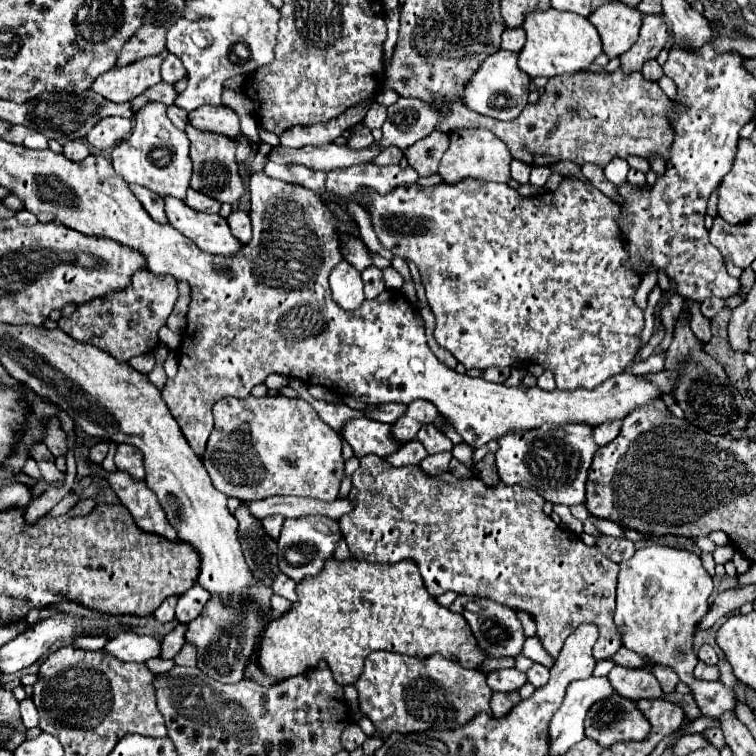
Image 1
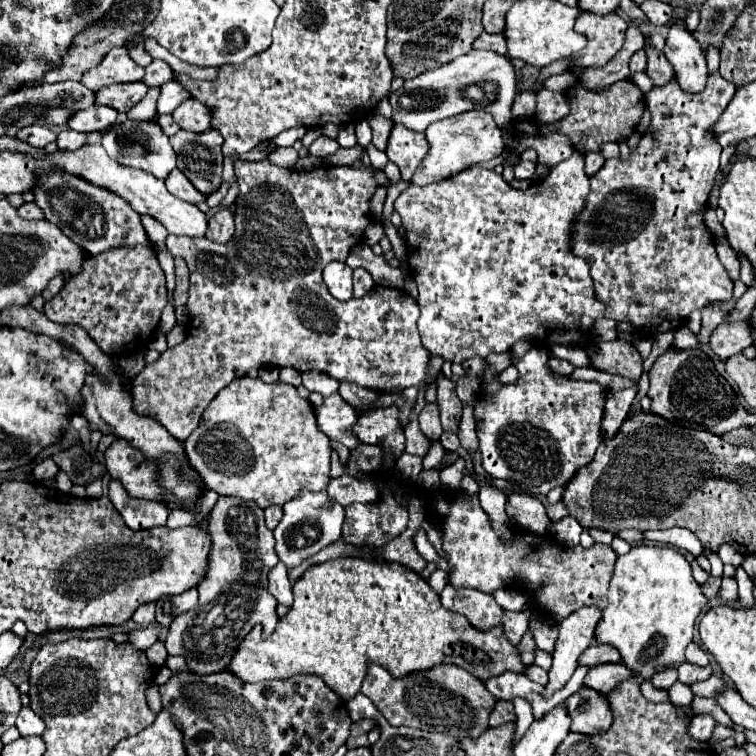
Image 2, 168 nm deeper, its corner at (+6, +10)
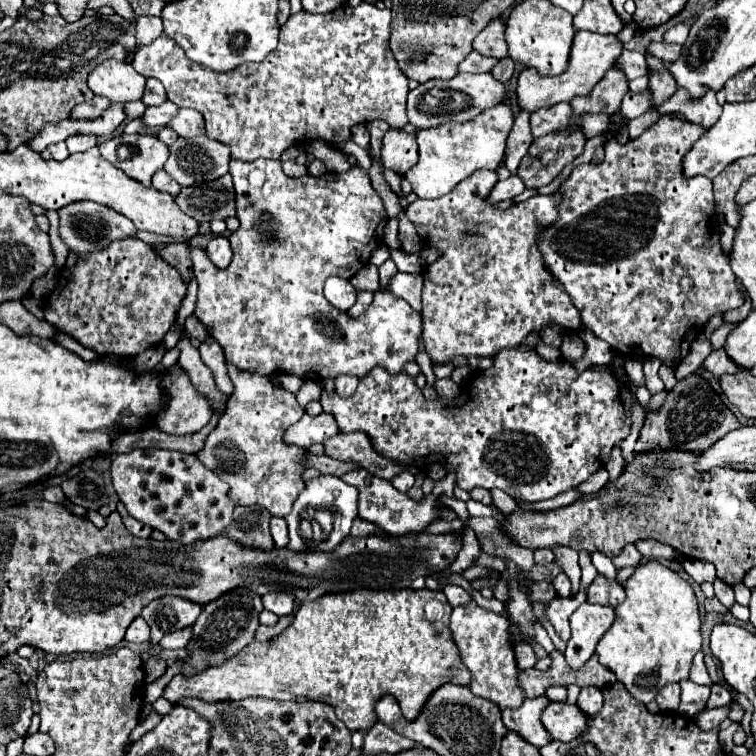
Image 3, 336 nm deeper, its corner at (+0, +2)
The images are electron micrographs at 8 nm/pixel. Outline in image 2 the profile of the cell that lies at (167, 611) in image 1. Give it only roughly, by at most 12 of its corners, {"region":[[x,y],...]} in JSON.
{"region":[[155,603],[135,611],[133,621],[147,627],[155,621]]}

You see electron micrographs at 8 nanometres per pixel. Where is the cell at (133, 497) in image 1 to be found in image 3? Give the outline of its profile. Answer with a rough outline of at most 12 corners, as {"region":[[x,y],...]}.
{"region":[[117,505],[117,511],[131,535],[149,537],[151,527],[135,521],[127,515],[125,507]]}

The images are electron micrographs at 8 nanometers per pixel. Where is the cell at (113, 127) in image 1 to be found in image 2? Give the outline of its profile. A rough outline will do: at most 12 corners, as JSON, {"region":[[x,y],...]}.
{"region":[[105,105],[73,115],[73,131],[105,131],[117,111]]}

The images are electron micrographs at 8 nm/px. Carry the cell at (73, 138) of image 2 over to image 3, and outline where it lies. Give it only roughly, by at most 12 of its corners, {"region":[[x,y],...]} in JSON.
{"region":[[95,135],[67,137],[69,153],[79,153],[95,147],[99,139]]}

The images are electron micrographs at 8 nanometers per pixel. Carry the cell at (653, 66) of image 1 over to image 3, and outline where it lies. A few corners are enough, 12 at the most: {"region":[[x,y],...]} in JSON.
{"region":[[623,51],[619,67],[629,81],[647,73],[645,55]]}

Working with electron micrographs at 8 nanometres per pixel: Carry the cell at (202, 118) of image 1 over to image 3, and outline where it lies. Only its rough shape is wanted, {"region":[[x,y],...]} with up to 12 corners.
{"region":[[179,109],[167,123],[179,137],[205,135],[199,111]]}

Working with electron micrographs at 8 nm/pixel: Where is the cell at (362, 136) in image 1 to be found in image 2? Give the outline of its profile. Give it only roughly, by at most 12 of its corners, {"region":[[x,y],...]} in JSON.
{"region":[[321,135],[309,147],[323,159],[339,149],[337,139]]}

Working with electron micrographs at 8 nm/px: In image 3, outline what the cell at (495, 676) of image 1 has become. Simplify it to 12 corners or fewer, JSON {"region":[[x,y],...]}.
{"region":[[547,697],[525,699],[503,711],[503,725],[541,749],[551,741],[539,713]]}

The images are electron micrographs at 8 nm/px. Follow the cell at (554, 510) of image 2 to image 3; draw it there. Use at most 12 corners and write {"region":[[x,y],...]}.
{"region":[[555,547],[555,563],[579,589],[581,567],[577,551]]}

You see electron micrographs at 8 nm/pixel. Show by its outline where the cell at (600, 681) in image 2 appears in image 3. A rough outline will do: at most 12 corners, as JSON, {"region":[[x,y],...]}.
{"region":[[581,689],[575,703],[587,717],[603,705],[601,689]]}

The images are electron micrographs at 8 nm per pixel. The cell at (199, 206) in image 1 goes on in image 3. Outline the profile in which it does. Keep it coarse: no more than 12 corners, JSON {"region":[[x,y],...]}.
{"region":[[163,169],[153,173],[151,185],[171,195],[179,193],[181,185]]}

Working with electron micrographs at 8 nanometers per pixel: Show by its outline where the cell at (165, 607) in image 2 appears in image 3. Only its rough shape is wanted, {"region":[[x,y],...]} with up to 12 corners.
{"region":[[159,597],[141,617],[157,645],[165,633],[193,625],[201,605]]}

